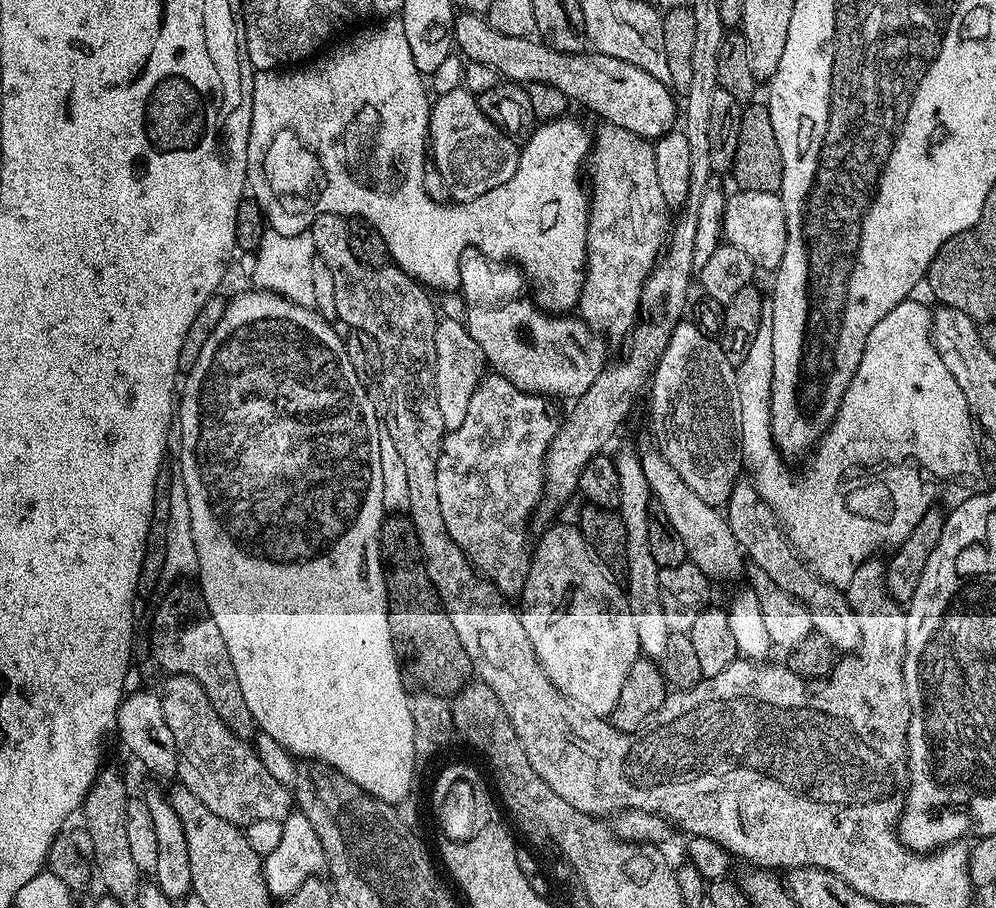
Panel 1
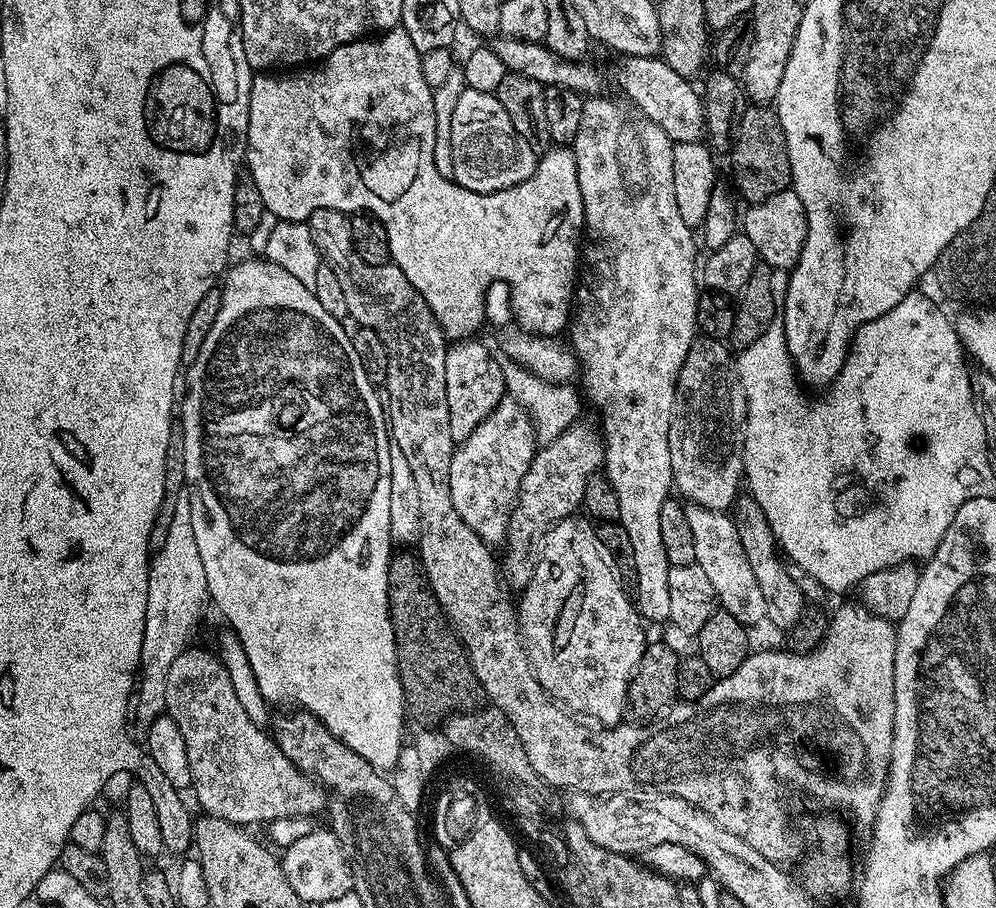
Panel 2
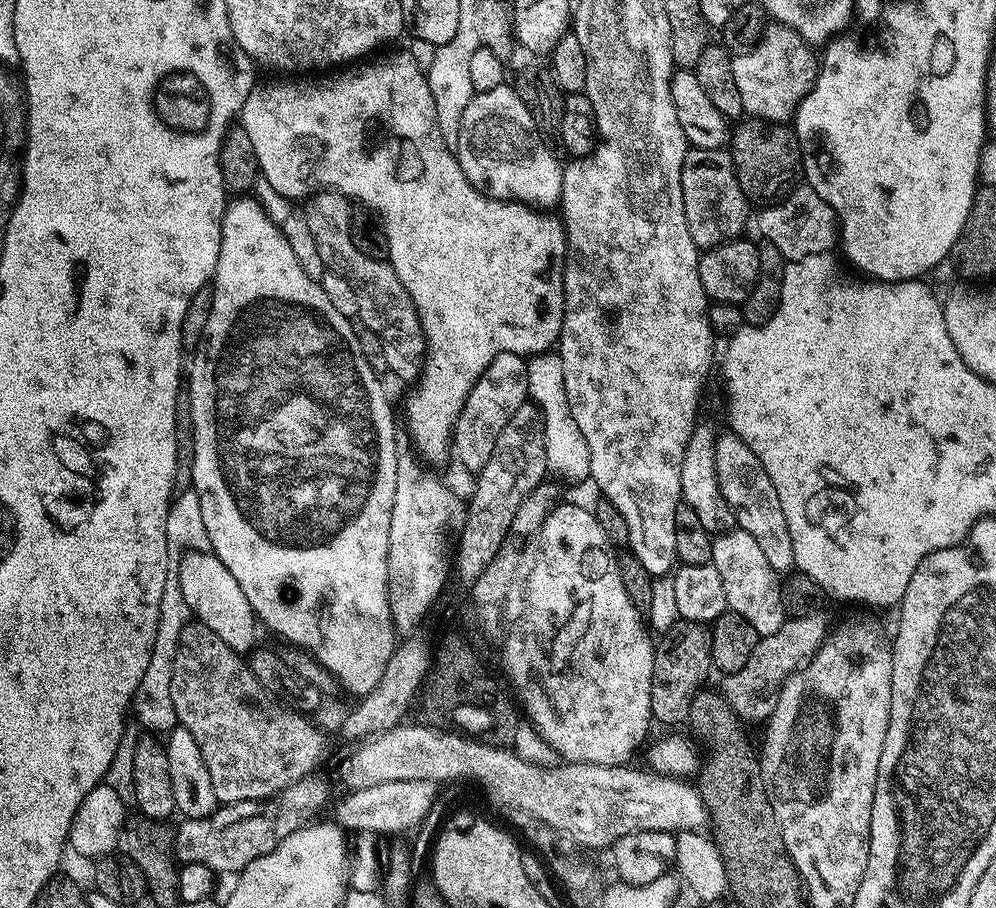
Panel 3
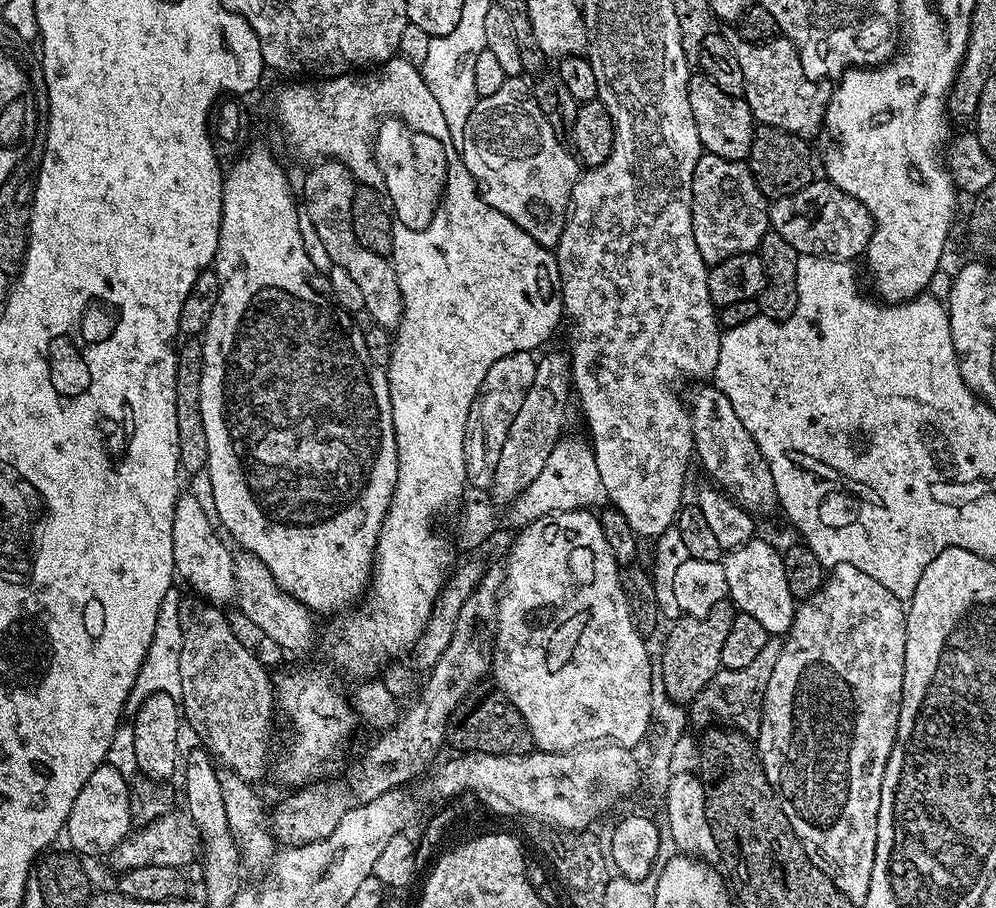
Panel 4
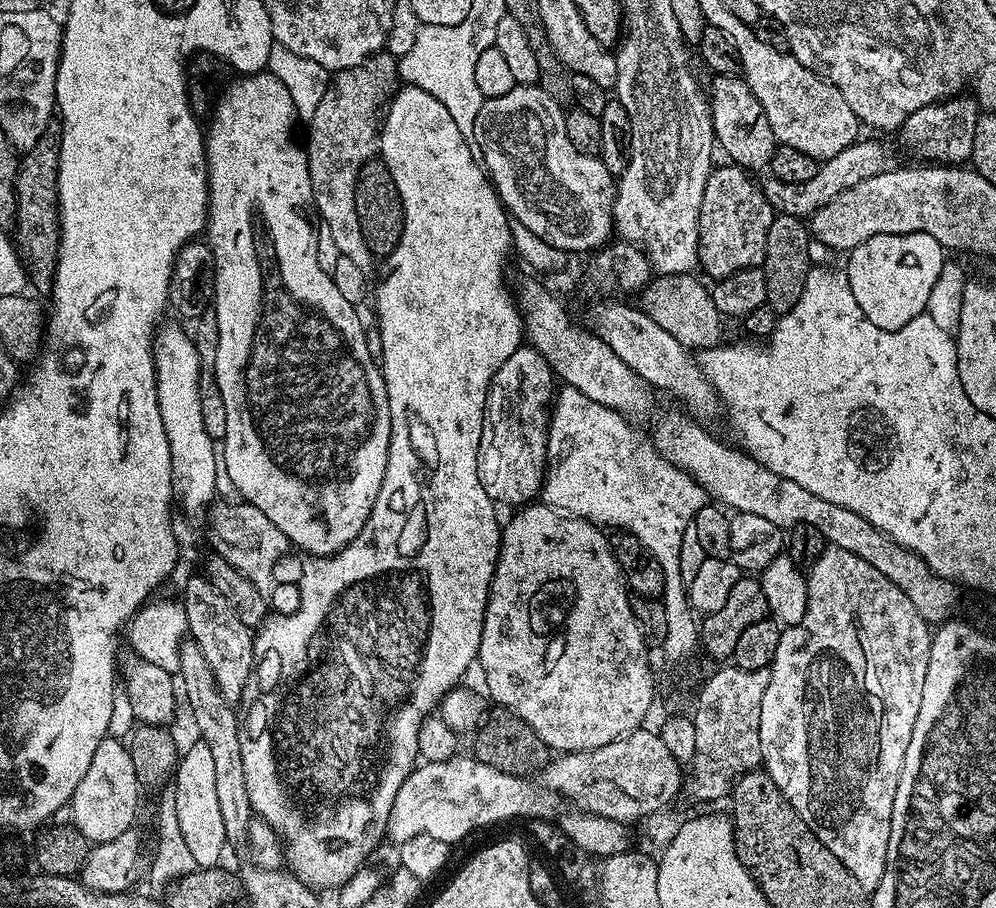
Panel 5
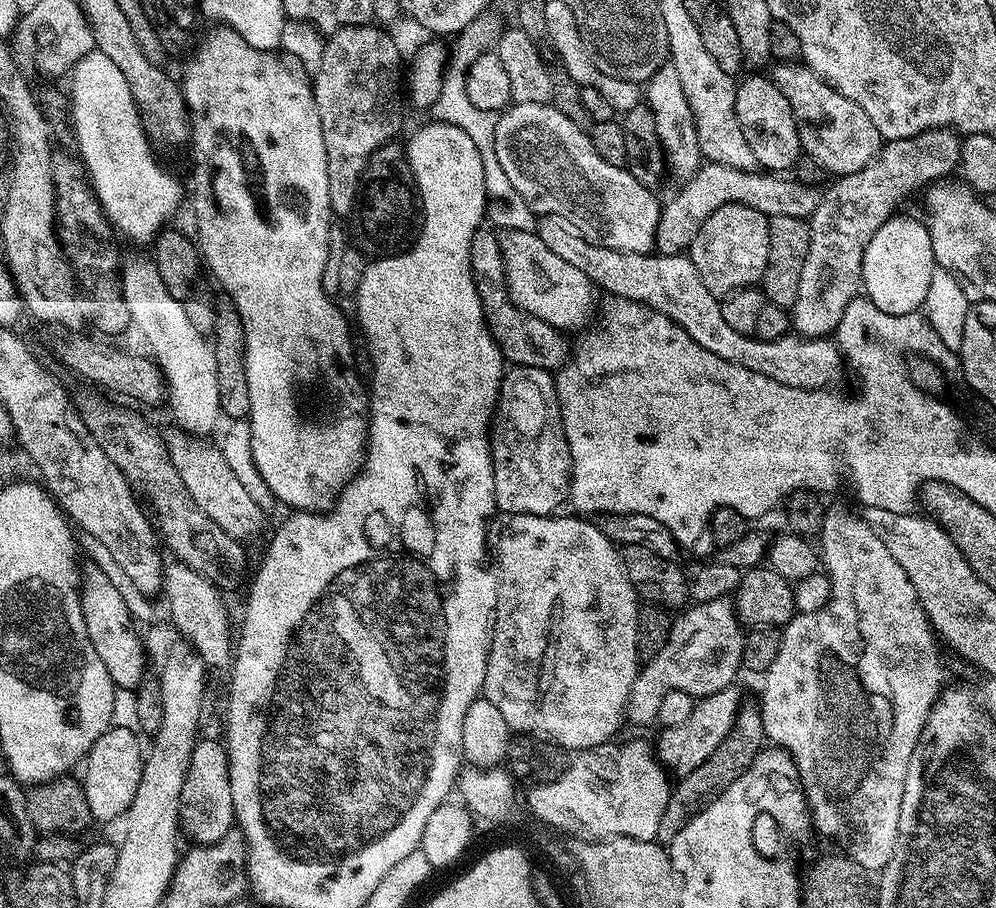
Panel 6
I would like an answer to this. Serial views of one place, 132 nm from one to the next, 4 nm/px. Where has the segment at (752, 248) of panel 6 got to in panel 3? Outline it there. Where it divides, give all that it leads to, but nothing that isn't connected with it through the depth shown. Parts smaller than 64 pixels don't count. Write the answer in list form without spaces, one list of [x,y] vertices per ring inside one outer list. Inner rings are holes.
[[[689,147],[682,162],[682,206],[686,210],[686,226],[690,226],[690,238],[694,238],[701,250],[735,240],[743,233],[740,231],[750,224],[750,205],[742,194],[742,186],[738,186],[731,151]]]

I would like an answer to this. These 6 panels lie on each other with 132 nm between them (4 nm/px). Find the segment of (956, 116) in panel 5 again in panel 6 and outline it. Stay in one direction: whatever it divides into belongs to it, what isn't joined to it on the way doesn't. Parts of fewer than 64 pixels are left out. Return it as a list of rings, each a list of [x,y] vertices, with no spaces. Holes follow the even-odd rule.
[[[928,128],[917,136],[889,140],[865,168],[833,179],[833,184],[823,189],[817,208],[808,220],[810,250],[806,250],[806,263],[802,265],[798,298],[790,309],[795,335],[828,338],[835,333],[846,306],[861,291],[864,247],[878,226],[892,219],[895,204],[902,203],[915,188],[923,189],[941,181],[957,169],[960,141],[957,133],[946,128]]]

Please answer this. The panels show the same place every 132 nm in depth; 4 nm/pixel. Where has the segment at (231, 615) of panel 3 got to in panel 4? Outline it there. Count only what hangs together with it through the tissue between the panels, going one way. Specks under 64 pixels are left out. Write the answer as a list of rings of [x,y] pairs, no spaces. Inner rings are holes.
[[[184,494],[177,499],[174,510],[174,566],[177,577],[181,581],[184,579],[197,597],[224,606],[228,599],[236,596],[236,561],[234,552],[224,545],[225,537],[219,531],[212,532],[212,524],[214,528],[209,509],[202,507],[195,495]]]

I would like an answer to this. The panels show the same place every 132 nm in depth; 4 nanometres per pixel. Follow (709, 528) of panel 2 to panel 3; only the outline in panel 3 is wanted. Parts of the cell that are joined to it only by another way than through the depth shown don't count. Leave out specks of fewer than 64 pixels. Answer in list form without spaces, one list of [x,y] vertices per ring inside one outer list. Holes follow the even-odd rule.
[[[737,526],[713,535],[711,564],[722,577],[722,590],[726,590],[729,612],[742,614],[742,618],[746,618],[746,622],[750,622],[760,636],[774,634],[774,630],[784,625],[786,613],[781,577],[770,566],[770,562],[766,562],[758,542],[754,542],[746,530]]]

